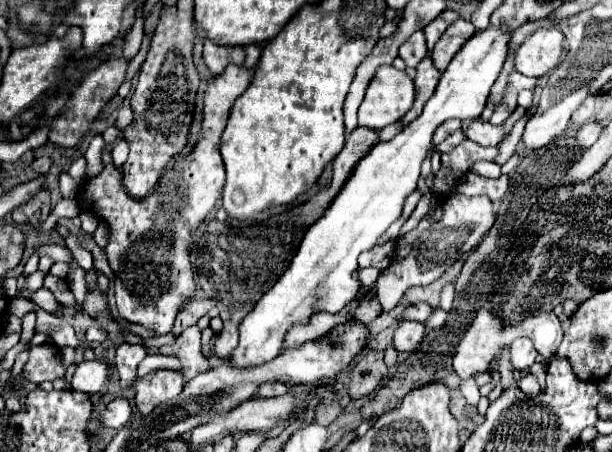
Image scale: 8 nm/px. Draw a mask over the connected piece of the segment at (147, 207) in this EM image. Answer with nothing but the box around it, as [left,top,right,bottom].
[76,65,254,335]

